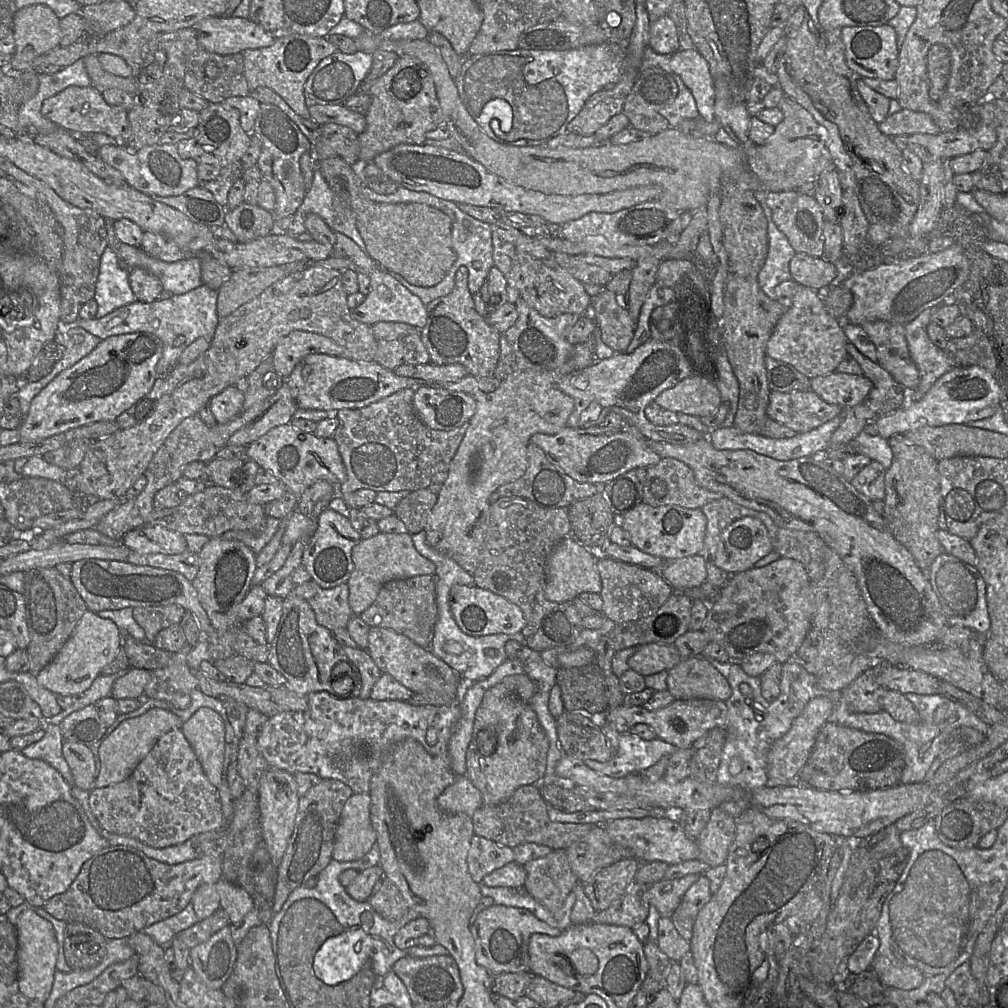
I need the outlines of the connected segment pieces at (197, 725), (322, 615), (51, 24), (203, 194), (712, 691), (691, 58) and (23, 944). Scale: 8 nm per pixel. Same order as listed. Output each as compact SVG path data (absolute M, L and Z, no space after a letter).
M209 707L199 708L181 727L203 772L216 788L223 779L225 726L221 716Z
M309 581L295 586L293 593L308 602L317 623L331 632L346 628L349 619L354 615L348 602L347 582L333 588L322 588L314 581Z
M34 4L16 11L12 34L16 50L12 55L10 73L28 70L32 61L60 46L60 20L54 11L44 4Z
M199 186L178 196L149 196L157 202L180 211L194 223L209 228L221 227L224 224L226 207L221 206L211 192Z
M702 655L684 658L670 669L667 690L676 700L726 701L732 693L727 679Z
M680 49L673 53L670 67L691 91L699 117L705 122L713 122L716 119L714 113L715 88L707 60L697 49Z
M26 909L18 916L16 930L19 989L26 997L45 1003L52 990L59 950L55 930L34 909Z

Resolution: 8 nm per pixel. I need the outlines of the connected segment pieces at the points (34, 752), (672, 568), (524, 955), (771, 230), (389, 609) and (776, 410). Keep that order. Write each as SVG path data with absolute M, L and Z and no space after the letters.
M44 724L44 737L21 750L21 753L31 759L40 759L55 768L72 787L73 778L68 763L62 754L64 738L59 725Z
M693 555L666 562L660 574L675 592L699 587L707 580L707 567L701 555Z
M496 903L480 912L471 925L471 933L475 940L476 961L491 974L529 972L529 939L531 935L540 933L558 936L561 932L561 930L553 928L544 921L538 919L525 908L517 908Z
M756 191L755 196L760 202L768 224L768 251L764 265L758 274L758 282L760 288L768 297L777 300L775 287L792 279L789 264L796 251L774 223L771 209L765 200L765 191Z
M419 575L407 579L392 580L385 583L375 601L359 616L371 628L388 628L402 634L424 649L432 644L434 631L422 631L419 615L436 602L436 582L434 575Z
M812 390L788 393L771 391L766 410L769 418L796 433L809 432L842 412L843 408L828 404Z

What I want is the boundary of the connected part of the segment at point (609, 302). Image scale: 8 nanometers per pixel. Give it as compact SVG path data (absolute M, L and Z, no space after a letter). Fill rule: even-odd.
M602 290L592 298L587 316L596 322L605 345L616 352L623 353L630 345L636 323L629 315L627 307L609 290Z

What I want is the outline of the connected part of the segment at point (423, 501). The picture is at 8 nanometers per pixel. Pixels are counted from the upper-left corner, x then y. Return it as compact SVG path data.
M428 488L410 492L394 508L395 515L405 524L410 534L423 531L437 495Z

